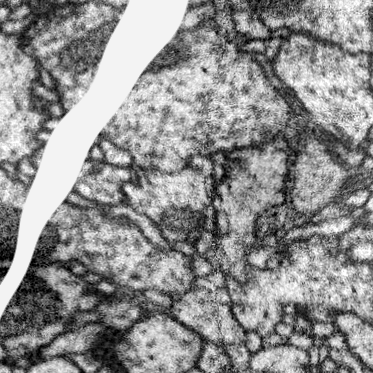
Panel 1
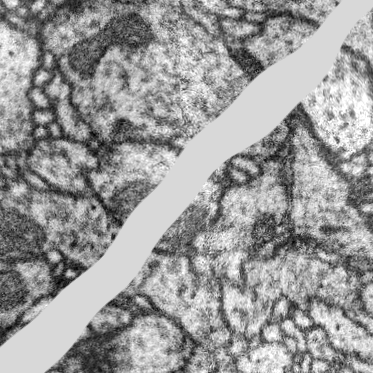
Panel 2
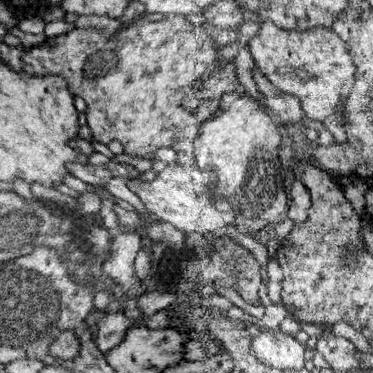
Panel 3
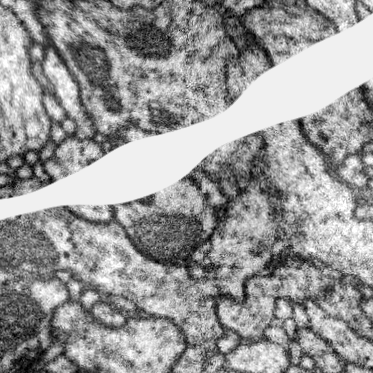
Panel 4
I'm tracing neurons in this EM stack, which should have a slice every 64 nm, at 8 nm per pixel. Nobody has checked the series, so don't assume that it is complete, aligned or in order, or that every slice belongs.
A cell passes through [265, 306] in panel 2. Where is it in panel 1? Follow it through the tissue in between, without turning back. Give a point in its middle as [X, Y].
[316, 276]

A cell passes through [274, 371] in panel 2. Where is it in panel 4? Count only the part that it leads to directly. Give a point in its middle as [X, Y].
[265, 358]

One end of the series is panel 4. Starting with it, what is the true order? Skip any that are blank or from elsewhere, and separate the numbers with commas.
4, 2, 1, 3

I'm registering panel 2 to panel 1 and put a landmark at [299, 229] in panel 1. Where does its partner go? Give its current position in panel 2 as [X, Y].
[299, 228]

